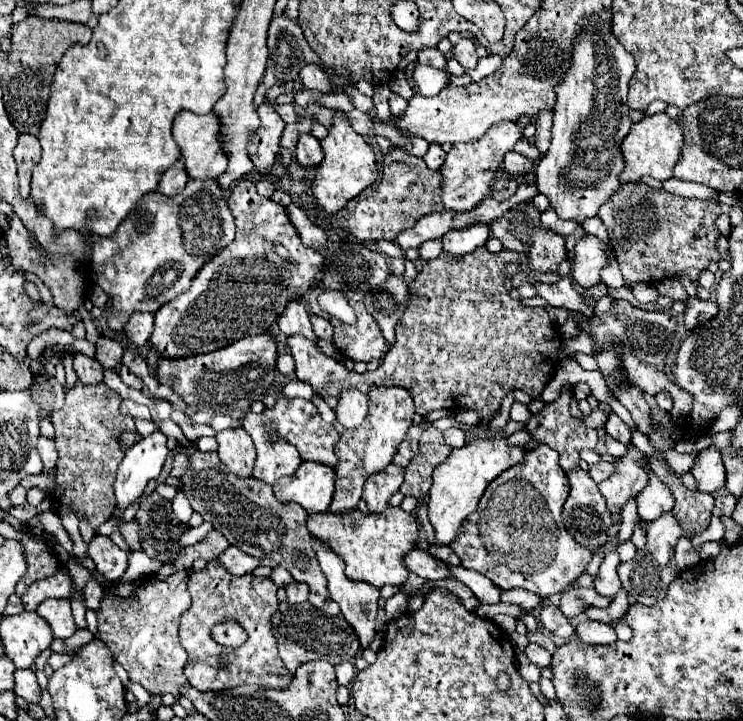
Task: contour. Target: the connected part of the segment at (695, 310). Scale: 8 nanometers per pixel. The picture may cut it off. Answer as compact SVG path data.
M689 297L685 301L685 327L693 329L695 325L701 325L703 321L709 321L717 311L717 305L713 301L703 301L699 297Z

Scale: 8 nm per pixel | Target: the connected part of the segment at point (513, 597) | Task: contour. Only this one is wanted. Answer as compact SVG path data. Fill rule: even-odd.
M525 589L501 591L501 601L509 603L509 605L519 605L519 607L523 607L527 611L533 611L537 605L541 605L541 597L531 593L531 591L525 591Z

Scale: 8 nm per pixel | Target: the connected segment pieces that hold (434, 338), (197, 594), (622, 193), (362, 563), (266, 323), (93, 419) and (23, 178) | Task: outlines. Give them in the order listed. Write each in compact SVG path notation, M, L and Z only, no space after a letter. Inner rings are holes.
M485 247L475 249L463 257L451 257L449 253L441 253L439 257L427 261L419 275L411 281L411 305L407 313L399 319L397 325L397 341L385 353L385 361L377 371L365 371L363 375L349 371L345 365L327 357L319 345L311 345L305 337L289 337L287 347L297 363L297 379L311 385L317 397L339 397L343 391L359 389L367 393L371 385L401 385L413 393L415 409L419 415L425 415L435 409L473 409L481 419L489 419L499 411L501 399L511 389L523 389L533 399L539 399L545 385L551 379L555 357L559 363L561 337L557 327L551 323L547 311L543 307L525 309L515 299L509 297L505 289L507 265L509 263L527 263L525 253L515 251L499 251L489 253Z
M217 559L209 561L205 569L189 575L189 593L193 605L183 613L179 623L179 641L189 659L185 675L199 691L221 691L237 685L259 685L265 689L289 687L293 675L285 669L279 653L277 639L273 637L271 617L277 609L277 585L269 577L255 577L253 573L235 577ZM227 619L237 621L247 631L247 645L237 649L219 645L211 637L211 629Z
M621 183L619 189L601 205L597 215L603 219L611 241L631 241L631 245L623 245L617 251L617 263L627 289L641 281L657 283L681 273L689 275L691 281L697 281L699 273L707 269L711 261L721 259L715 245L719 239L715 227L715 219L721 215L719 203L685 199L643 183Z
M387 507L385 513L363 513L359 509L349 509L349 513L319 513L309 515L307 529L315 537L327 541L333 551L345 561L345 573L353 581L367 581L375 587L383 585L403 585L409 577L409 569L403 565L403 557L415 549L419 543L419 519L401 507Z
M239 179L231 187L231 195L227 199L229 209L233 211L235 225L237 225L237 237L231 245L227 245L219 255L215 255L199 275L195 275L195 281L183 297L171 301L171 305L163 305L163 309L155 315L155 331L151 335L151 345L163 353L163 357L187 357L197 353L209 353L215 349L227 347L231 341L239 341L247 335L261 335L267 333L279 315L285 311L291 297L303 297L305 291L311 289L311 283L315 281L315 275L323 271L325 255L327 251L315 251L313 247L305 245L299 239L299 233L295 225L291 223L287 209L273 199L267 199L257 193L255 183L251 179ZM281 243L291 259L279 259L275 245Z
M77 381L65 393L65 403L59 411L49 415L55 427L55 447L59 453L55 467L55 489L49 493L55 507L73 507L75 515L97 531L101 523L113 513L117 501L113 493L113 483L117 475L117 465L125 457L121 445L121 435L131 431L135 433L133 417L121 415L121 395L109 389L103 381L97 385L83 385Z
M21 135L13 155L15 155L15 163L17 163L17 173L19 173L21 195L27 197L29 195L29 183L31 183L31 171L41 159L39 139L35 135Z

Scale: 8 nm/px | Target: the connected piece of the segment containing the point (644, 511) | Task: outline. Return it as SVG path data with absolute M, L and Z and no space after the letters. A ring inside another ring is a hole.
M649 471L649 483L637 495L637 507L639 507L639 519L643 519L645 523L651 523L661 515L669 513L675 507L675 499L671 497L671 491L667 489L667 485L655 479L655 473Z

